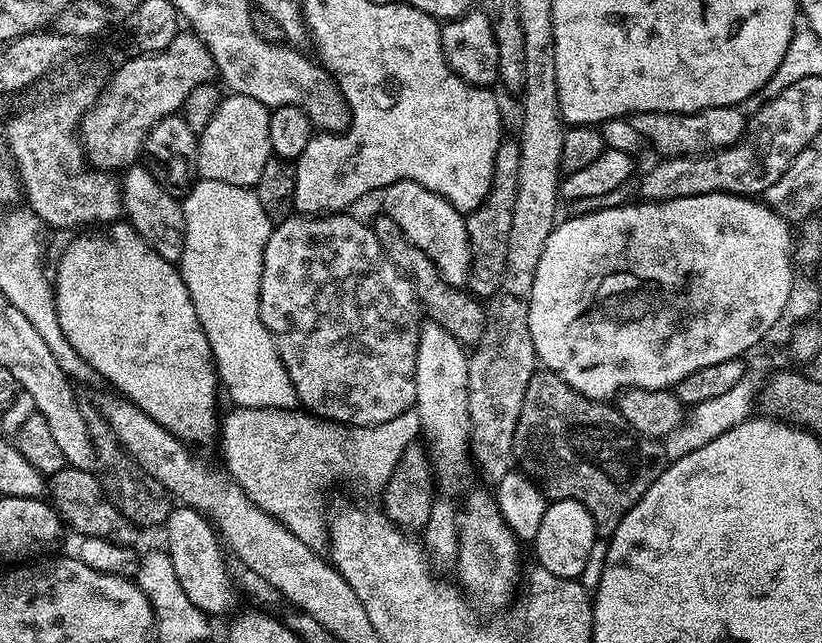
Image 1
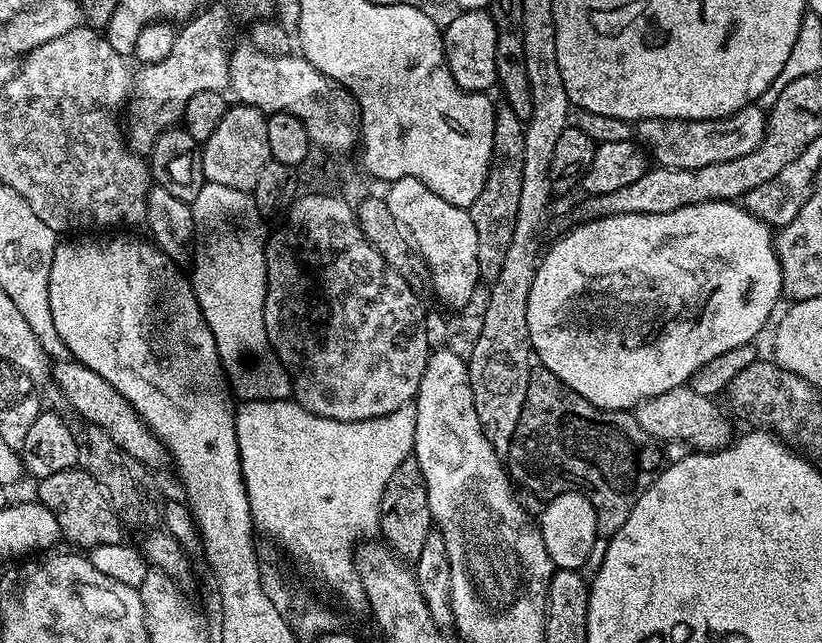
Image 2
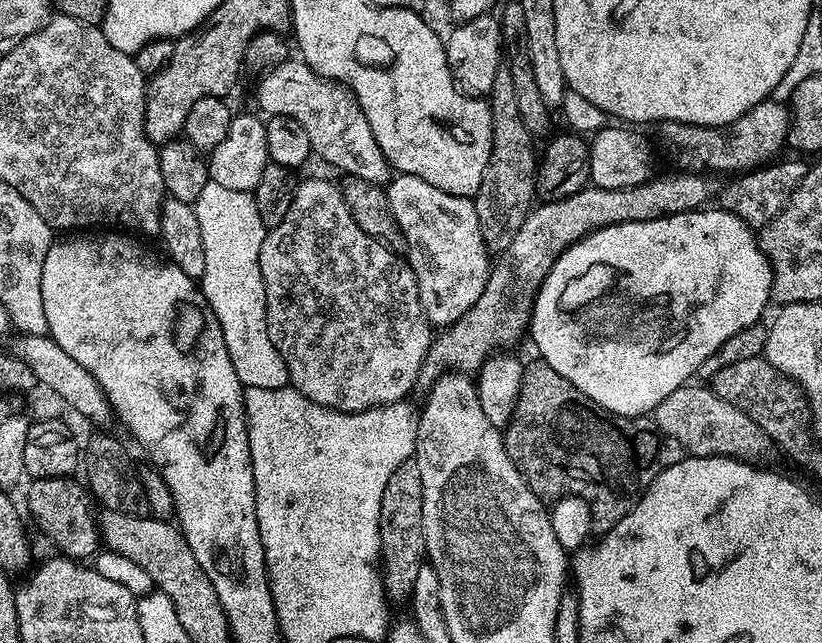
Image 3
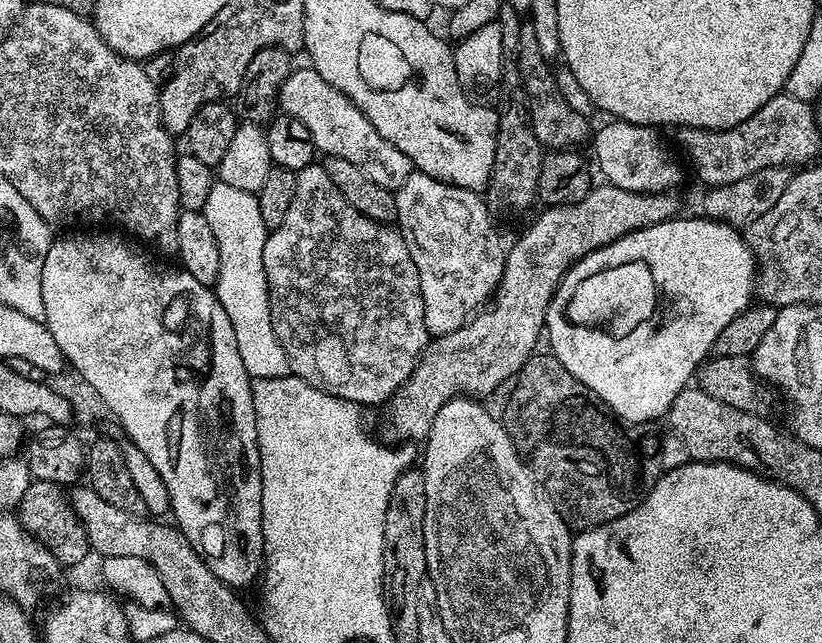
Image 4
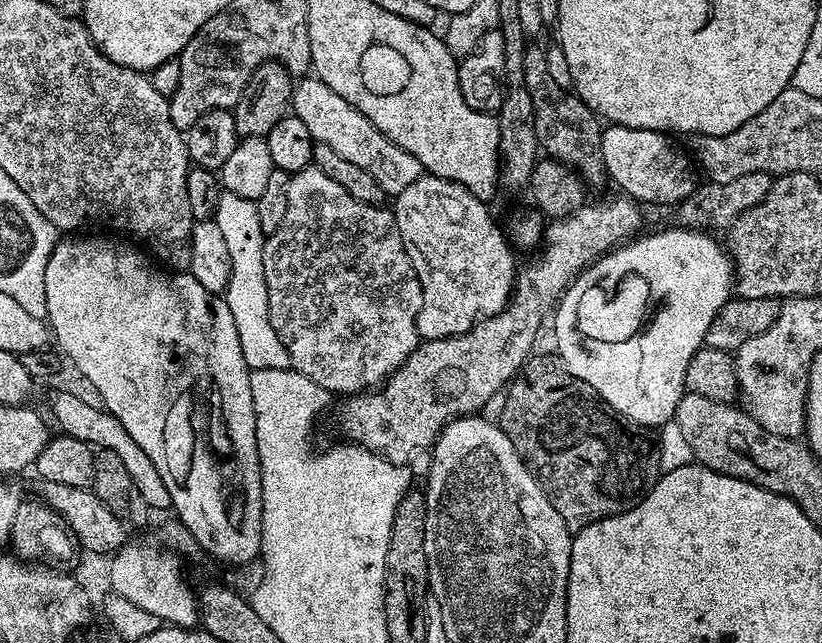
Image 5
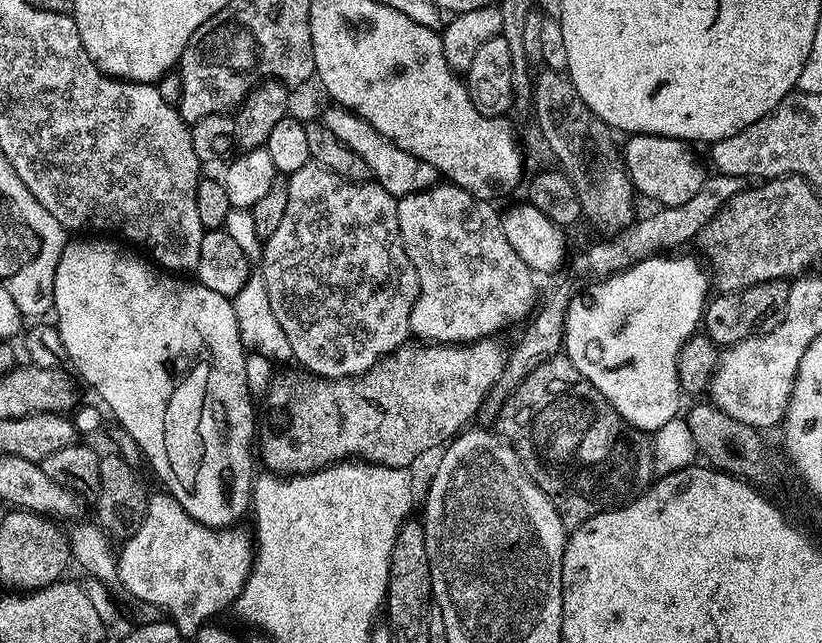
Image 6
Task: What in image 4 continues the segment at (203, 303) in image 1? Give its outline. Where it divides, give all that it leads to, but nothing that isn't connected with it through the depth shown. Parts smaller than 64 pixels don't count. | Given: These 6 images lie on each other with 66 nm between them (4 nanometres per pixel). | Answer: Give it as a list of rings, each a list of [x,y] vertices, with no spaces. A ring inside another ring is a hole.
[[[219,182],[213,183],[210,198],[206,198],[203,214],[206,222],[210,222],[210,230],[214,230],[214,242],[218,242],[220,269],[214,291],[222,302],[222,310],[226,310],[226,318],[230,318],[230,326],[234,326],[234,342],[238,342],[238,354],[242,357],[242,366],[246,366],[246,374],[253,380],[282,378],[289,375],[292,367],[286,358],[286,350],[282,350],[282,342],[278,342],[274,334],[274,322],[270,322],[270,298],[266,270],[262,262],[270,229],[266,226],[266,222],[262,222],[262,210],[258,210],[256,193],[238,190],[235,186],[226,186]]]

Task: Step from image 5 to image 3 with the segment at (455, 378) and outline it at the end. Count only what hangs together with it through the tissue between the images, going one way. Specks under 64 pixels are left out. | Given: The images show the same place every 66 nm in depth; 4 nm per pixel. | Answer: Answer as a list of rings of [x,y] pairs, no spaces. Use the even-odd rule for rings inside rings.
[[[680,170],[675,174],[677,176],[657,175],[655,178],[647,180],[645,184],[630,186],[629,188],[610,188],[607,186],[595,188],[595,186],[589,186],[565,200],[550,200],[537,203],[532,211],[529,212],[528,217],[522,222],[518,234],[514,234],[514,242],[510,242],[510,246],[506,251],[499,253],[492,269],[492,277],[488,280],[486,290],[482,290],[482,298],[478,298],[478,302],[473,308],[466,310],[466,314],[461,320],[447,325],[441,331],[444,333],[441,336],[439,333],[433,339],[432,344],[428,347],[428,353],[420,371],[419,387],[421,389],[424,387],[424,390],[431,389],[438,377],[444,375],[445,372],[479,373],[480,368],[484,365],[484,361],[493,355],[497,349],[511,349],[513,347],[511,344],[523,332],[525,335],[529,331],[530,313],[534,301],[533,294],[539,291],[557,258],[567,248],[574,246],[579,240],[589,236],[591,232],[598,232],[611,224],[650,222],[654,218],[666,218],[674,214],[682,214],[683,212],[694,212],[705,207],[711,201],[708,199],[711,198],[712,192],[714,196],[714,194],[721,191],[721,182],[716,181],[719,179],[713,178],[711,175],[697,174],[687,170]]]

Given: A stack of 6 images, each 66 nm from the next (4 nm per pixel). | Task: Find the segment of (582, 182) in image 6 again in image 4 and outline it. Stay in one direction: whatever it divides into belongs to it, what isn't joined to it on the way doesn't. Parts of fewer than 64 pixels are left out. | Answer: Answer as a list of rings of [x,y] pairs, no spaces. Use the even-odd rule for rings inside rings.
[[[530,22],[521,23],[520,26],[518,62],[526,97],[528,119],[532,122],[532,129],[538,142],[548,150],[572,150],[577,146],[584,146],[580,144],[586,143],[587,145],[590,140],[589,117],[578,114],[578,110],[570,110],[570,106],[566,106],[566,102],[558,94],[556,81],[549,75],[550,62],[545,59],[542,50],[538,50],[538,38],[534,38],[534,26]]]

